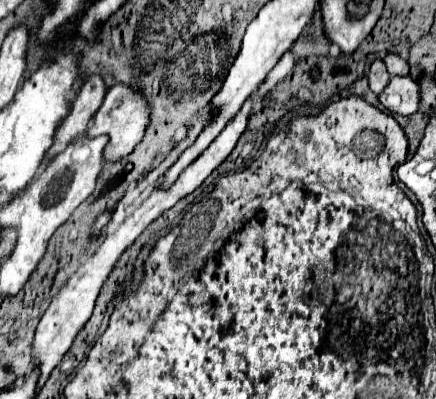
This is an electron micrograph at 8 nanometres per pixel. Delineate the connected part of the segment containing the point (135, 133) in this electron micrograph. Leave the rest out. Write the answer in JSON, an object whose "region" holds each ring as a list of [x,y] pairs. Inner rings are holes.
{"region":[[[114,85],[106,93],[102,107],[92,117],[92,123],[90,123],[88,131],[86,131],[86,135],[90,139],[96,137],[96,135],[102,135],[102,133],[108,135],[110,141],[108,141],[108,145],[104,149],[104,161],[116,163],[116,161],[124,159],[126,155],[130,155],[134,151],[134,147],[142,141],[146,125],[148,125],[148,103],[144,103],[144,97],[138,95],[136,91],[132,91],[130,87]]]}

